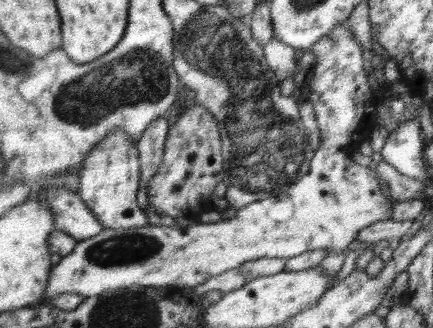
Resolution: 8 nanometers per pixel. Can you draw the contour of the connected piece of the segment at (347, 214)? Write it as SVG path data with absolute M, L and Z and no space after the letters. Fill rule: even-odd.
M349 17L335 26L329 34L321 36L307 50L315 54L316 62L309 69L303 87L309 91L307 101L312 103L315 111L321 146L312 154L311 167L306 175L300 174L287 191L268 198L262 196L251 205L237 210L236 217L231 220L205 224L195 221L185 228L177 225L147 225L133 229L104 229L95 237L79 241L69 255L62 257L57 265L52 266L42 302L47 302L61 293L77 293L88 298L109 290L131 288L133 285L158 290L167 287L195 288L211 277L260 257L286 260L313 249L343 253L363 229L384 220L392 220L395 201L387 200L381 193L378 174L368 167L355 164L352 157L341 151L343 147L353 147L353 143L356 143L357 125L361 125L363 119L369 119L370 113L375 113L378 105L367 72L363 68L361 44L357 38L353 38L353 32L349 30Z

